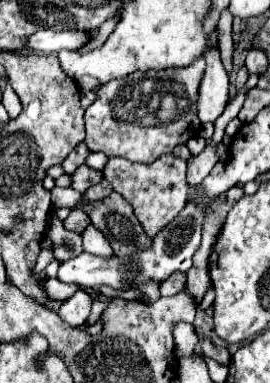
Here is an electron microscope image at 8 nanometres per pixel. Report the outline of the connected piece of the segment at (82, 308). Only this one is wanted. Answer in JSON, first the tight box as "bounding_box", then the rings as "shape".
{"bounding_box":[60,290,92,326],"shape":[[[78,290],[72,298],[68,298],[62,308],[60,308],[60,318],[64,322],[68,322],[70,326],[80,326],[82,322],[88,320],[90,316],[90,306],[92,306],[92,298],[84,292],[84,290]]]}

